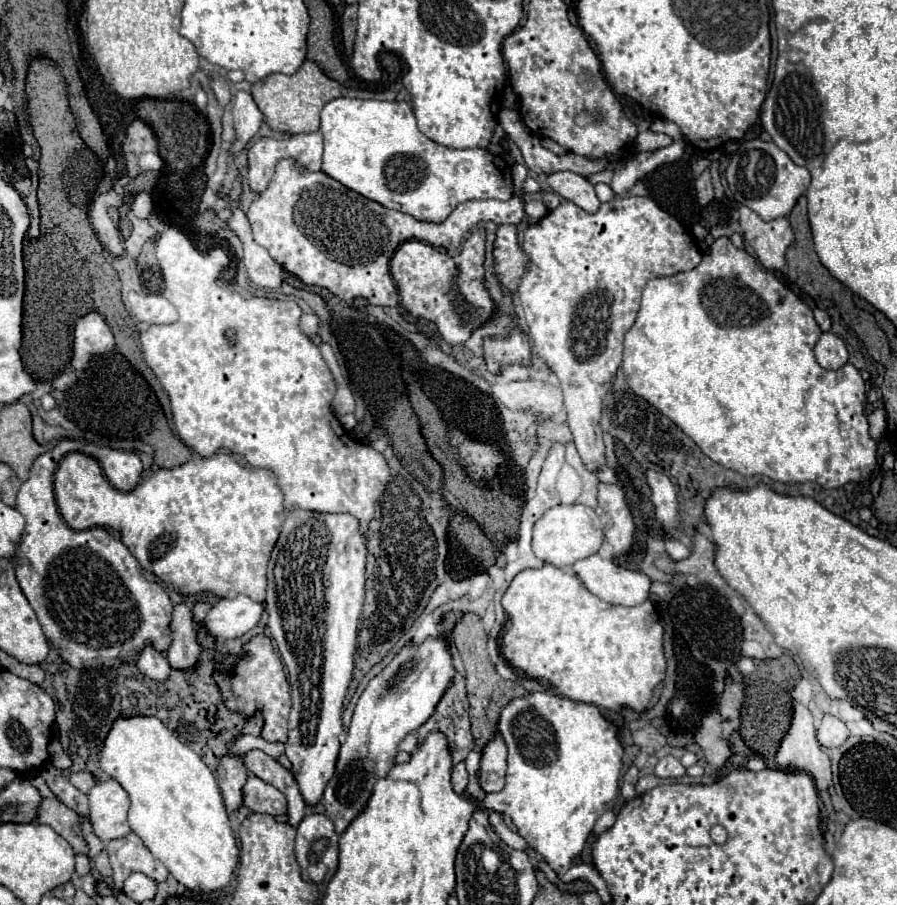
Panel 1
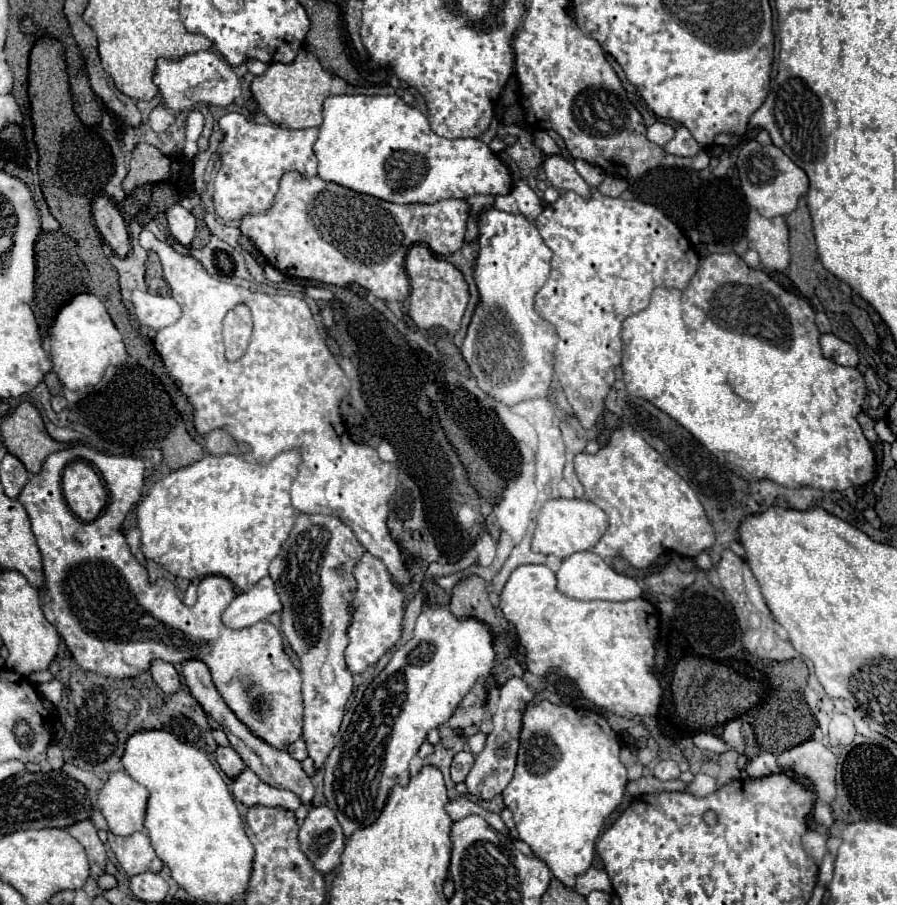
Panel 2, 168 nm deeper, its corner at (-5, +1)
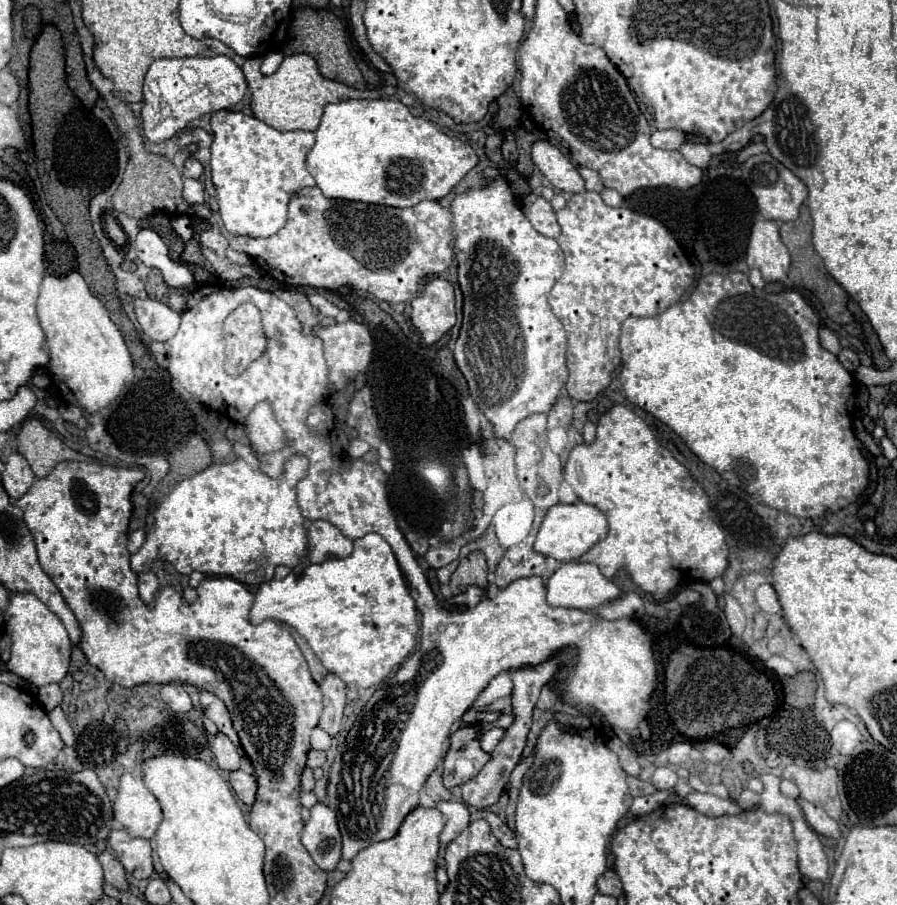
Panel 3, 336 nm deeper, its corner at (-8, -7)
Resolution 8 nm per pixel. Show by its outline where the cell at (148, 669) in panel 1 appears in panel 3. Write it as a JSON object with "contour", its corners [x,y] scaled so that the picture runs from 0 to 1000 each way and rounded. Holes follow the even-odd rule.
{"contour":[[[196,754],[183,756],[181,762],[178,762],[178,769],[194,787],[210,787],[214,782],[212,769],[210,769],[210,765],[205,762],[203,756],[196,756]]]}

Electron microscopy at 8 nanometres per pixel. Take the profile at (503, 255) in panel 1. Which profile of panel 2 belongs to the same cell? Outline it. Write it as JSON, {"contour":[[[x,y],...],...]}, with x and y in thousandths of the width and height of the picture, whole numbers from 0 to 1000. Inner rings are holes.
{"contour":[[[547,228],[534,239],[532,250],[534,250],[532,263],[534,281],[530,285],[527,307],[534,320],[534,336],[530,338],[521,369],[516,373],[514,391],[534,429],[547,440],[565,449],[574,449],[592,440],[608,440],[612,438],[616,422],[616,387],[621,380],[621,367],[619,360],[608,351],[603,351],[601,345],[596,343],[596,325],[612,305],[616,278],[605,267],[599,250],[592,248],[581,236],[567,236]]]}

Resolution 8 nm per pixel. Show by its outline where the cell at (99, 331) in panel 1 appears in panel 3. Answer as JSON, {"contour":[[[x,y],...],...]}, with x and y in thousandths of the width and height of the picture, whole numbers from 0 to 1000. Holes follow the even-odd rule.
{"contour":[[[87,301],[62,307],[51,305],[42,329],[42,351],[56,382],[56,413],[62,424],[74,424],[89,451],[107,455],[127,444],[140,422],[149,418],[143,382],[123,354],[116,336],[103,327]]]}

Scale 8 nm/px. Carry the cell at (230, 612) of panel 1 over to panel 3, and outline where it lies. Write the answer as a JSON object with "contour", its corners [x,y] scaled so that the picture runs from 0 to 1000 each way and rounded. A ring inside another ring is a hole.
{"contour":[[[410,590],[395,597],[395,610],[386,619],[363,619],[357,625],[346,625],[334,639],[326,632],[314,641],[294,643],[281,665],[279,690],[290,690],[294,685],[317,687],[332,696],[346,712],[348,720],[355,725],[366,743],[377,745],[390,762],[406,762],[426,754],[448,729],[459,720],[464,712],[464,670],[455,656],[455,648],[448,641],[441,614],[437,606],[421,590]]]}

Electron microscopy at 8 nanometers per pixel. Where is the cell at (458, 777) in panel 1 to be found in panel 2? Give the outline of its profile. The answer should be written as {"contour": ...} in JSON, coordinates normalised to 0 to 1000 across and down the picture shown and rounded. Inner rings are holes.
{"contour":[[[514,829],[505,835],[505,842],[503,842],[503,862],[509,866],[509,864],[516,864],[518,857],[523,855],[525,846],[530,842],[530,835],[523,831],[523,829]]]}

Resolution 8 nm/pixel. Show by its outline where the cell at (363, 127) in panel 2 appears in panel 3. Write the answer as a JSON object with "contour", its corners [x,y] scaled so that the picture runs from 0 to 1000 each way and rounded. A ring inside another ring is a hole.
{"contour":[[[437,108],[416,110],[384,110],[366,115],[359,135],[352,144],[352,159],[341,175],[343,190],[350,194],[355,208],[363,219],[401,221],[410,225],[428,225],[439,230],[464,228],[470,221],[488,221],[502,214],[502,210],[533,181],[533,170],[522,157],[501,149],[505,138],[512,138],[495,126],[502,135],[488,141],[476,130],[464,130],[457,122]]]}

